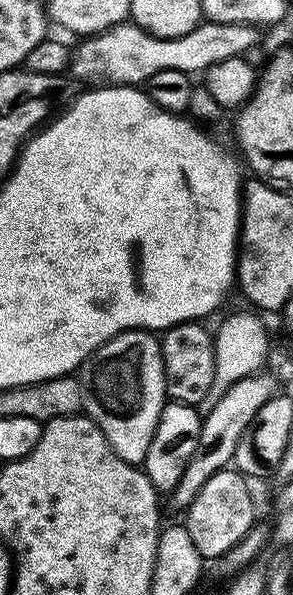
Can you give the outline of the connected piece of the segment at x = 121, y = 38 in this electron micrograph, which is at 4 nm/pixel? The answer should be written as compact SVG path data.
M202 21L191 32L178 38L156 38L148 34L142 26L122 24L104 30L101 34L86 37L72 51L68 73L74 74L85 84L112 84L115 86L136 86L148 83L155 72L178 70L190 76L200 75L223 60L231 60L244 55L246 50L258 45L258 27L244 22Z

